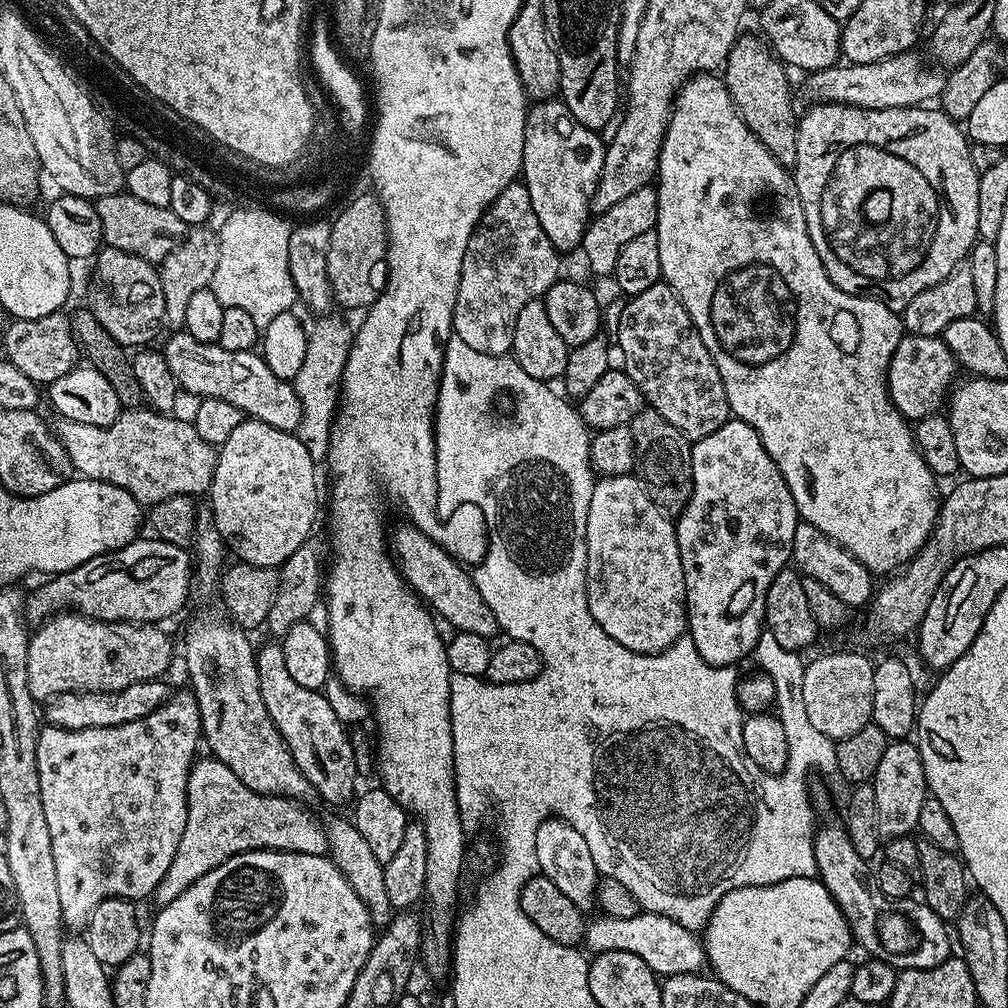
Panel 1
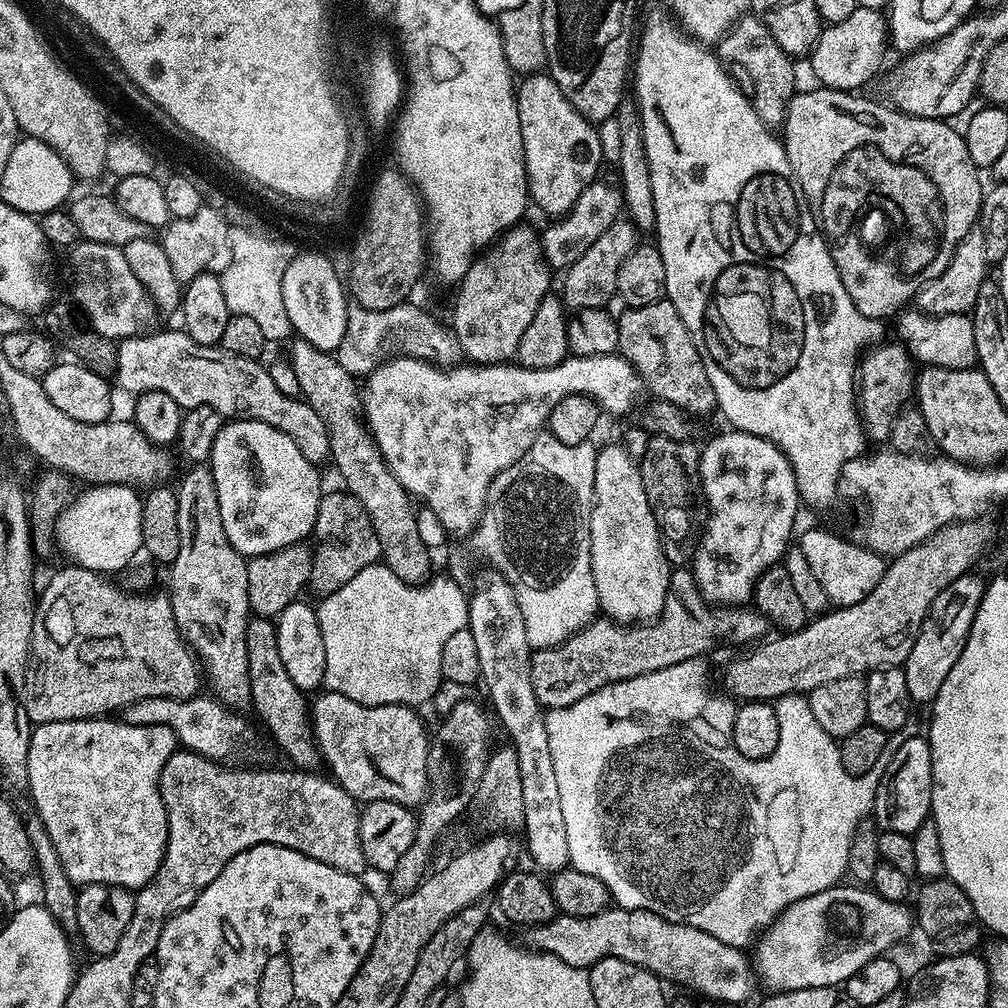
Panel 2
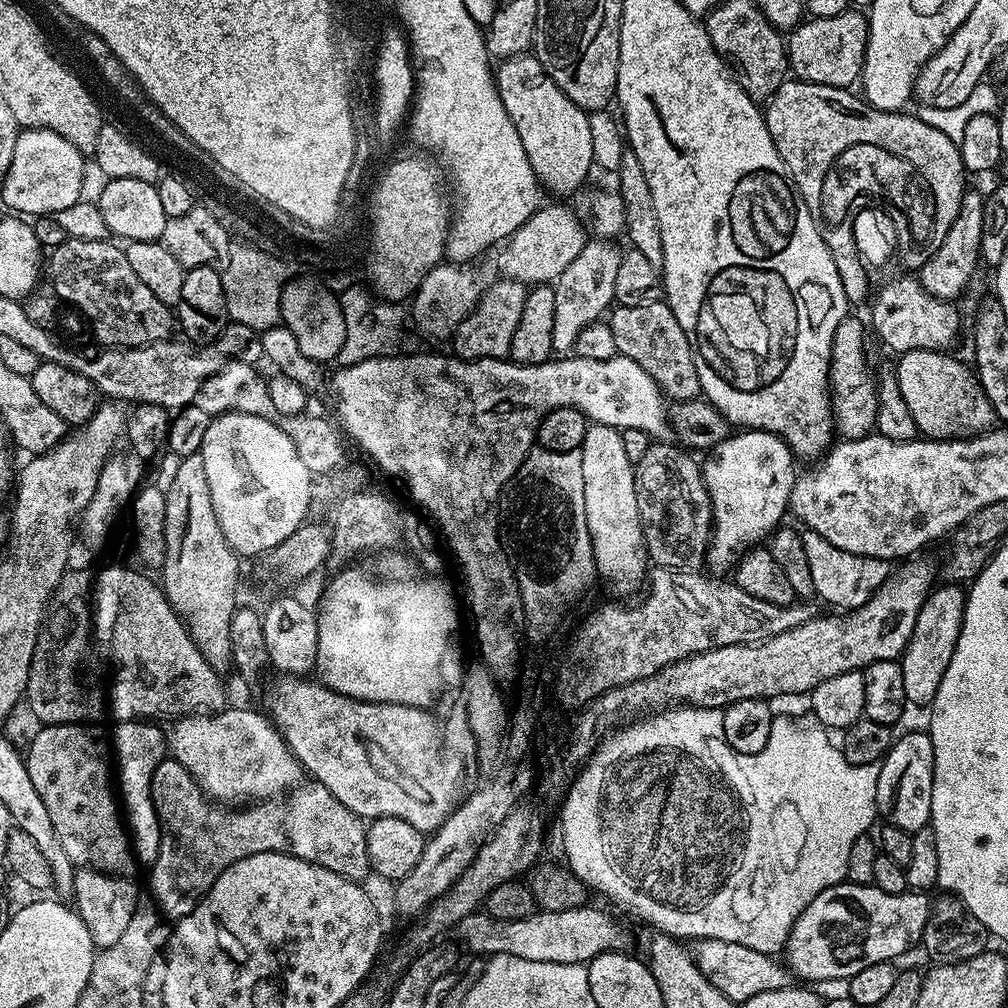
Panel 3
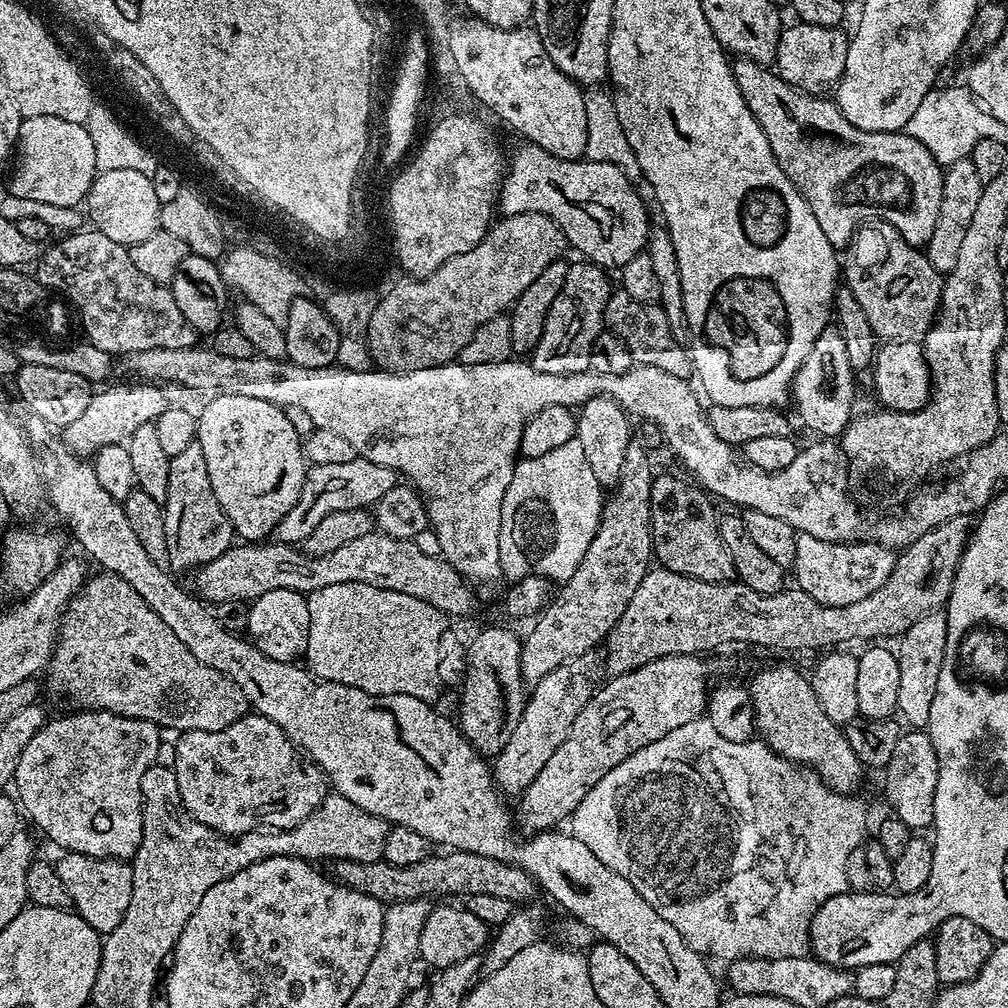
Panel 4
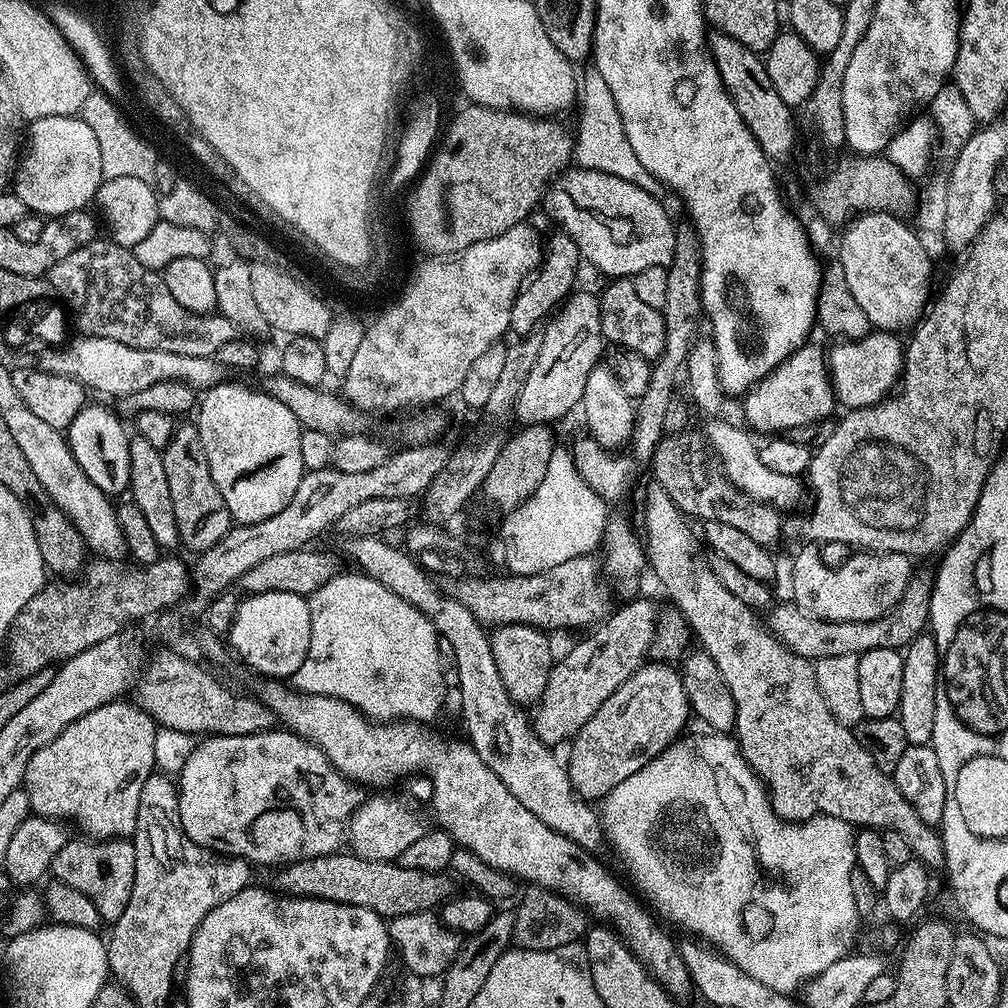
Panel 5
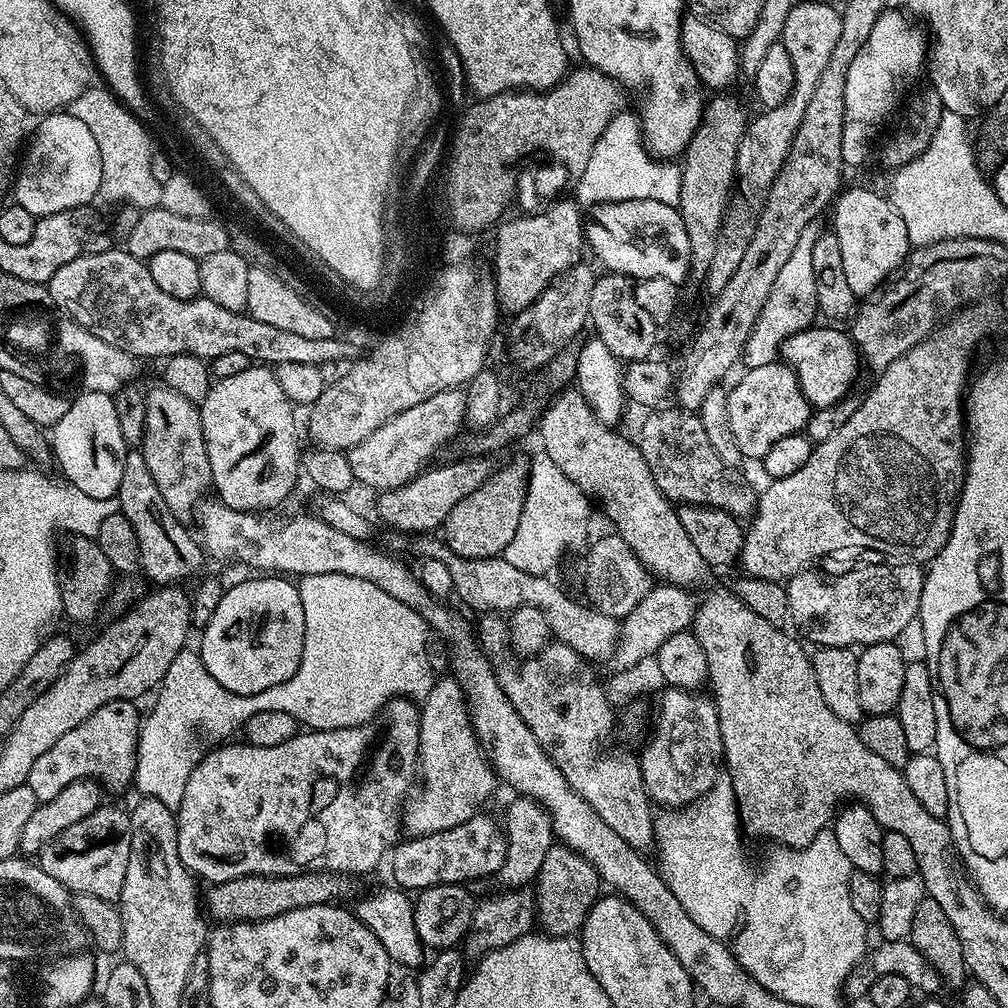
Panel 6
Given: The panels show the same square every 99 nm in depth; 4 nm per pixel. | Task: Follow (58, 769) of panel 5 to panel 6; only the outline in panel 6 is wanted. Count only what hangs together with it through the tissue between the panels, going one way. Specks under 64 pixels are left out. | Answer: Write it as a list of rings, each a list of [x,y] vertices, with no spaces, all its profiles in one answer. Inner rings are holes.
[[[131,700],[106,702],[90,718],[78,722],[74,730],[69,730],[30,766],[28,788],[34,790],[37,801],[49,800],[72,782],[95,780],[105,789],[120,792],[133,783],[136,774],[136,743],[140,737],[142,712]],[[108,787],[108,788],[107,788]]]

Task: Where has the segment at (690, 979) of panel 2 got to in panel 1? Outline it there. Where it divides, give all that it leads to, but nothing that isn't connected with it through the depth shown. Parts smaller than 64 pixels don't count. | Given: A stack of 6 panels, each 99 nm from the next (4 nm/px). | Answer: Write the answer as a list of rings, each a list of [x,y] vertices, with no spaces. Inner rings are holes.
[[[641,910],[634,918],[616,918],[601,915],[584,929],[583,943],[588,944],[587,951],[592,954],[609,952],[610,950],[626,950],[630,954],[638,954],[646,966],[655,972],[657,977],[674,974],[699,973],[705,967],[706,957],[701,937],[686,926],[674,922],[665,916]]]

